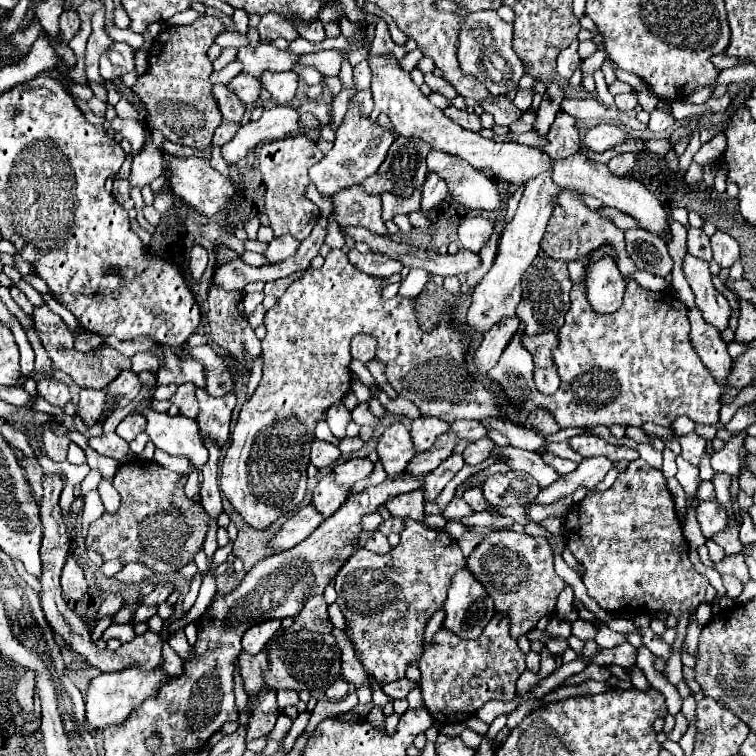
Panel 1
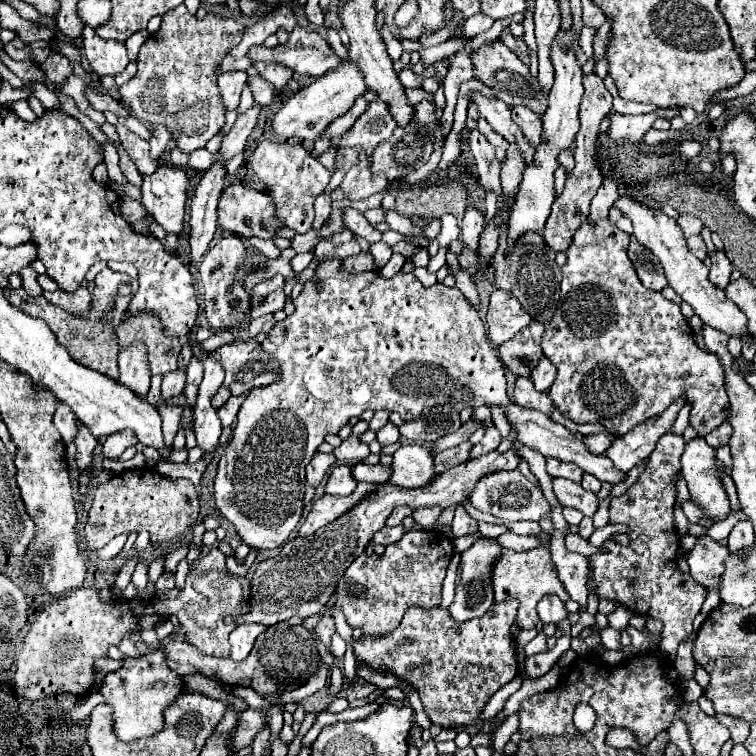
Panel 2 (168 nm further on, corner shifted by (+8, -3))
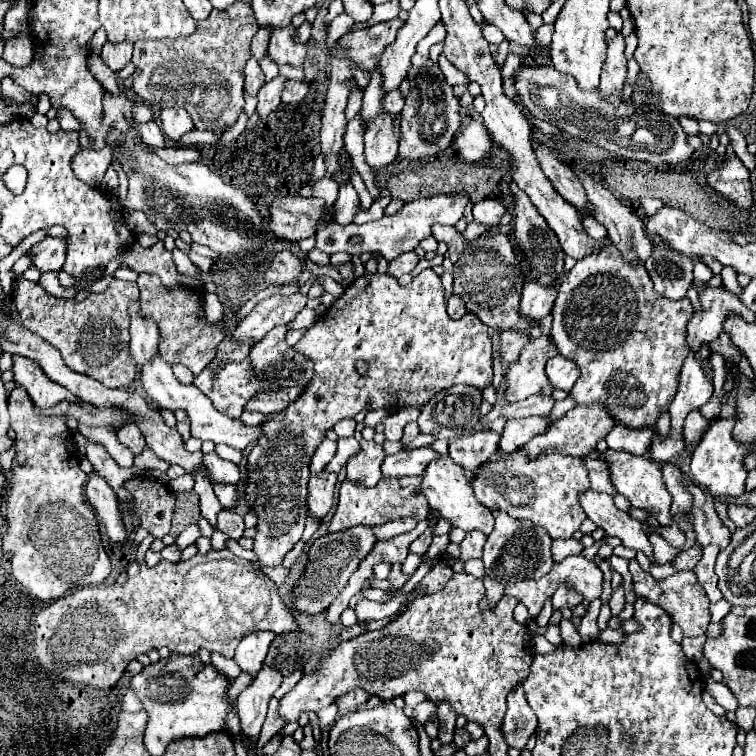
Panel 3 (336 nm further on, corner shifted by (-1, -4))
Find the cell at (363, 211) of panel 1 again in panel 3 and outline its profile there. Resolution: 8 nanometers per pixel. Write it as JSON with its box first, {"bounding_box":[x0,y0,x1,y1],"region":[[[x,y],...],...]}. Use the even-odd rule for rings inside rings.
{"bounding_box":[364,113,398,171],"region":[[[380,113],[376,121],[370,123],[364,135],[364,157],[372,171],[382,171],[396,159],[396,137],[398,131],[392,129],[392,117],[388,113]]]}

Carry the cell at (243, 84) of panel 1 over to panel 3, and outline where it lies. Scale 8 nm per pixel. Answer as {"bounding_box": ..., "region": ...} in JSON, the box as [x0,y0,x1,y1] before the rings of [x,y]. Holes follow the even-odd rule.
{"bounding_box":[282,81,308,103],"region":[[[286,81],[282,89],[282,103],[300,103],[308,93],[308,85],[302,81]]]}

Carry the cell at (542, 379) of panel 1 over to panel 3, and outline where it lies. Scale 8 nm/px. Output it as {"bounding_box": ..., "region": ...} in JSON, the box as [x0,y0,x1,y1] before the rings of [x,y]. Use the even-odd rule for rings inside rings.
{"bounding_box":[546,355,580,393],"region":[[[554,355],[546,363],[546,375],[548,375],[552,387],[562,389],[562,391],[568,393],[572,389],[572,385],[576,383],[580,371],[576,369],[576,365],[572,361],[568,361],[560,355]]]}

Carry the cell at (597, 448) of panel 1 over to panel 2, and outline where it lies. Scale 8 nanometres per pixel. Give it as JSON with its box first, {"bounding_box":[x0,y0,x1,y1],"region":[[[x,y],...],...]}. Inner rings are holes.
{"bounding_box":[583,432,615,454],"region":[[[601,432],[601,434],[593,434],[593,436],[585,436],[583,438],[587,448],[591,452],[597,452],[597,454],[603,454],[613,444],[613,440],[615,440],[615,436],[609,434],[609,432]]]}

